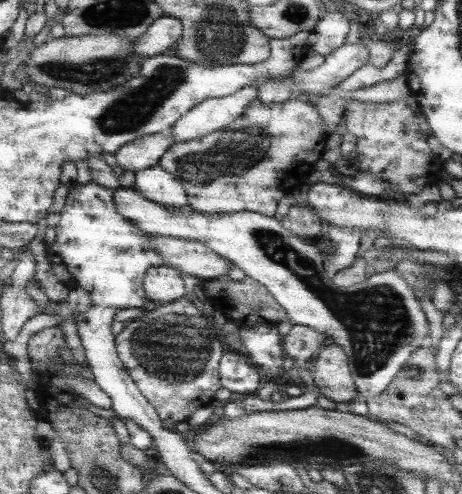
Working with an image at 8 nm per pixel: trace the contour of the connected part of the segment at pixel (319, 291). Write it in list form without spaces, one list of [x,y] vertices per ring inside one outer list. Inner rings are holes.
[[[129,185],[114,190],[113,202],[116,212],[140,232],[201,242],[264,286],[292,325],[305,326],[332,338],[347,356],[356,392],[365,399],[380,395],[410,359],[412,351],[428,342],[428,322],[418,298],[402,280],[404,276],[394,269],[374,273],[364,282],[336,288],[326,274],[322,274],[320,250],[302,244],[273,216],[246,211],[214,215],[192,212],[182,216],[174,212],[174,208],[144,198]]]

